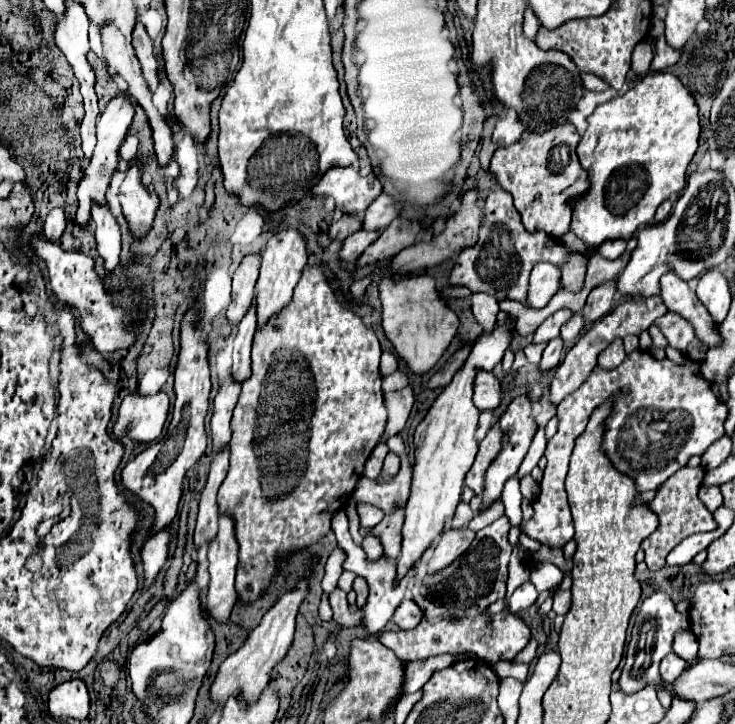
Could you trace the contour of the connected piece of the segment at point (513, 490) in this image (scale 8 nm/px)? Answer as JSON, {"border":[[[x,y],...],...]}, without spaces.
{"border":[[[513,474],[513,478],[505,482],[501,500],[505,504],[505,516],[509,518],[511,526],[519,526],[523,520],[523,514],[521,514],[521,492],[519,492],[519,476],[517,474]]]}

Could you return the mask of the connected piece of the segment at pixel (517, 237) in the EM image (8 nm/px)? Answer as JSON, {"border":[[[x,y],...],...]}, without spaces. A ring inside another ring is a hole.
{"border":[[[505,190],[491,192],[485,200],[485,224],[479,236],[479,242],[467,250],[463,250],[451,270],[449,284],[451,286],[467,286],[471,292],[485,292],[495,296],[497,300],[509,298],[525,304],[529,272],[537,262],[551,262],[563,268],[563,288],[579,290],[583,286],[587,256],[569,252],[559,240],[551,238],[545,232],[527,232],[521,224],[521,214],[513,206],[513,198]]]}

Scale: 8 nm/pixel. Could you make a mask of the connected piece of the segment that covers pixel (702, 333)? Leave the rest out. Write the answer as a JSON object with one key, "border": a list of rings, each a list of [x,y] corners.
{"border":[[[673,270],[663,274],[661,278],[661,300],[671,312],[677,312],[683,318],[687,318],[695,326],[697,336],[705,344],[709,346],[719,344],[719,332],[717,328],[713,328],[713,318],[699,302],[697,294],[689,288],[689,284],[681,280]]]}

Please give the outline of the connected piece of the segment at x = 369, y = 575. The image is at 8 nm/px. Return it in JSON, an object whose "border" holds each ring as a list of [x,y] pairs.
{"border":[[[337,510],[337,512],[333,514],[333,518],[331,518],[331,530],[333,530],[335,536],[337,536],[337,546],[339,546],[339,548],[345,552],[345,556],[347,556],[345,562],[343,562],[343,570],[361,574],[361,576],[367,580],[367,584],[369,584],[369,598],[367,598],[367,604],[363,606],[363,614],[365,614],[363,626],[367,628],[367,632],[377,634],[377,632],[381,632],[381,630],[385,628],[385,624],[391,620],[395,608],[397,608],[399,602],[403,600],[403,596],[405,596],[405,592],[407,592],[407,584],[409,584],[409,582],[413,580],[413,576],[417,574],[419,562],[415,564],[413,570],[407,572],[405,578],[401,578],[401,580],[397,582],[397,560],[389,560],[389,558],[385,558],[385,556],[381,556],[381,558],[375,560],[375,562],[367,560],[363,548],[361,548],[359,544],[355,544],[353,538],[351,538],[351,534],[349,534],[349,520],[347,520],[345,510]]]}

